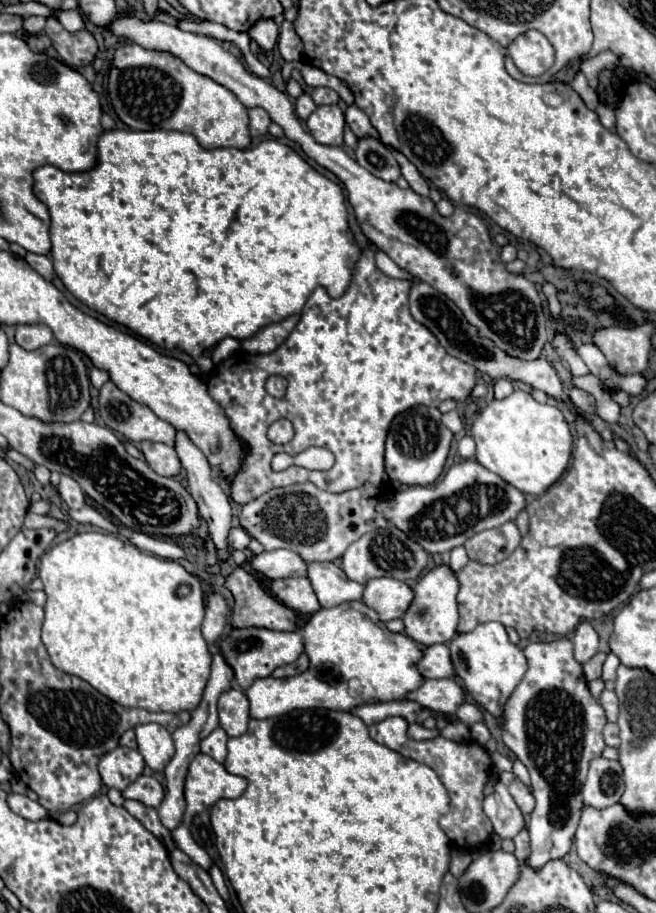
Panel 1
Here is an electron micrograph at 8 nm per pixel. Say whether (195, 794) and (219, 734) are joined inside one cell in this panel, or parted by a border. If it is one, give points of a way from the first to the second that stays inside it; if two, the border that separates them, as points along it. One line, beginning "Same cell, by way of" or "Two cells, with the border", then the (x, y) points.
Two cells, with the border (200, 752), (206, 753), (206, 755), (210, 755), (210, 757), (218, 761), (218, 763), (224, 764)

